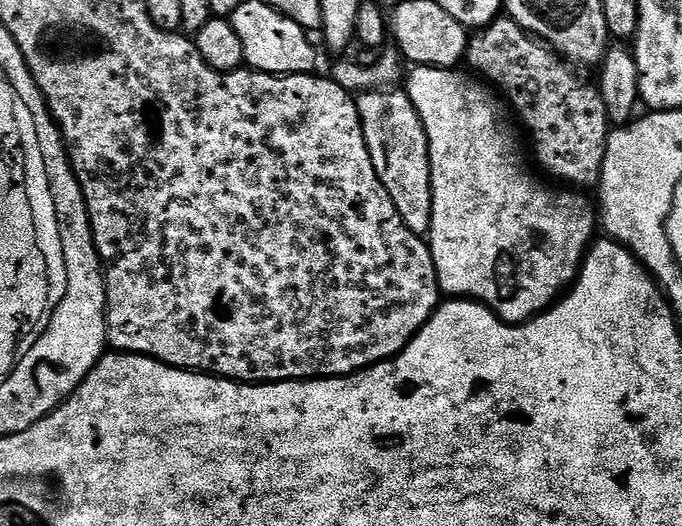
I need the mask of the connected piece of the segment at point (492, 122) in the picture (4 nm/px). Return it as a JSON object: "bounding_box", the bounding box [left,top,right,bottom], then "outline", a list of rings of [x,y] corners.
{"bounding_box":[406,66,598,324],"outline":[[[416,66],[406,76],[406,84],[408,80],[406,91],[410,102],[414,106],[414,110],[420,116],[422,126],[426,130],[428,153],[430,154],[432,221],[430,222],[430,230],[426,237],[426,243],[432,250],[436,277],[440,283],[441,293],[445,297],[475,300],[478,304],[485,304],[504,323],[522,324],[525,320],[530,320],[534,316],[539,316],[541,312],[548,311],[560,299],[562,293],[572,287],[576,277],[580,275],[580,265],[583,264],[584,257],[593,243],[594,237],[597,235],[595,232],[596,228],[598,232],[598,216],[594,211],[593,205],[592,208],[588,205],[588,200],[584,197],[587,195],[581,194],[576,190],[555,192],[554,189],[547,188],[542,181],[535,180],[523,168],[524,152],[520,149],[519,142],[516,141],[516,132],[512,129],[511,122],[508,121],[509,113],[506,111],[505,105],[501,103],[497,93],[483,79],[477,78],[467,71],[464,71],[465,73],[460,71],[451,68],[422,68]]]}

